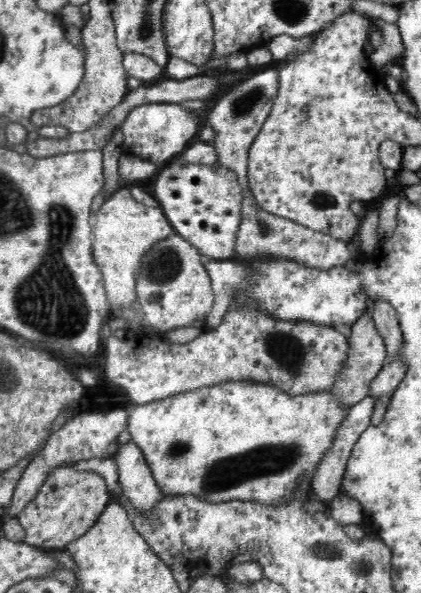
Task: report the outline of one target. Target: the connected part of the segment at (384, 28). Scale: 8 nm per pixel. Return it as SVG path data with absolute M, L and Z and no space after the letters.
M379 17L373 20L373 26L382 32L384 41L379 48L372 52L369 60L377 68L387 63L395 64L395 62L399 62L401 64L404 46L398 26L385 22Z

